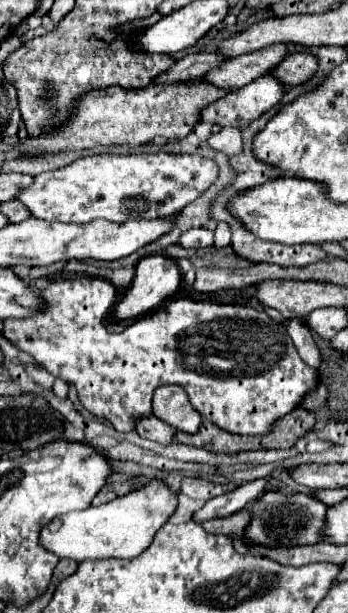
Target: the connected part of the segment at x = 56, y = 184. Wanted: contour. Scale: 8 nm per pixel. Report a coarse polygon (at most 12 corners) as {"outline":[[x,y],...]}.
{"outline":[[92,154],[18,200],[50,222],[176,216],[218,178],[198,154]]}

